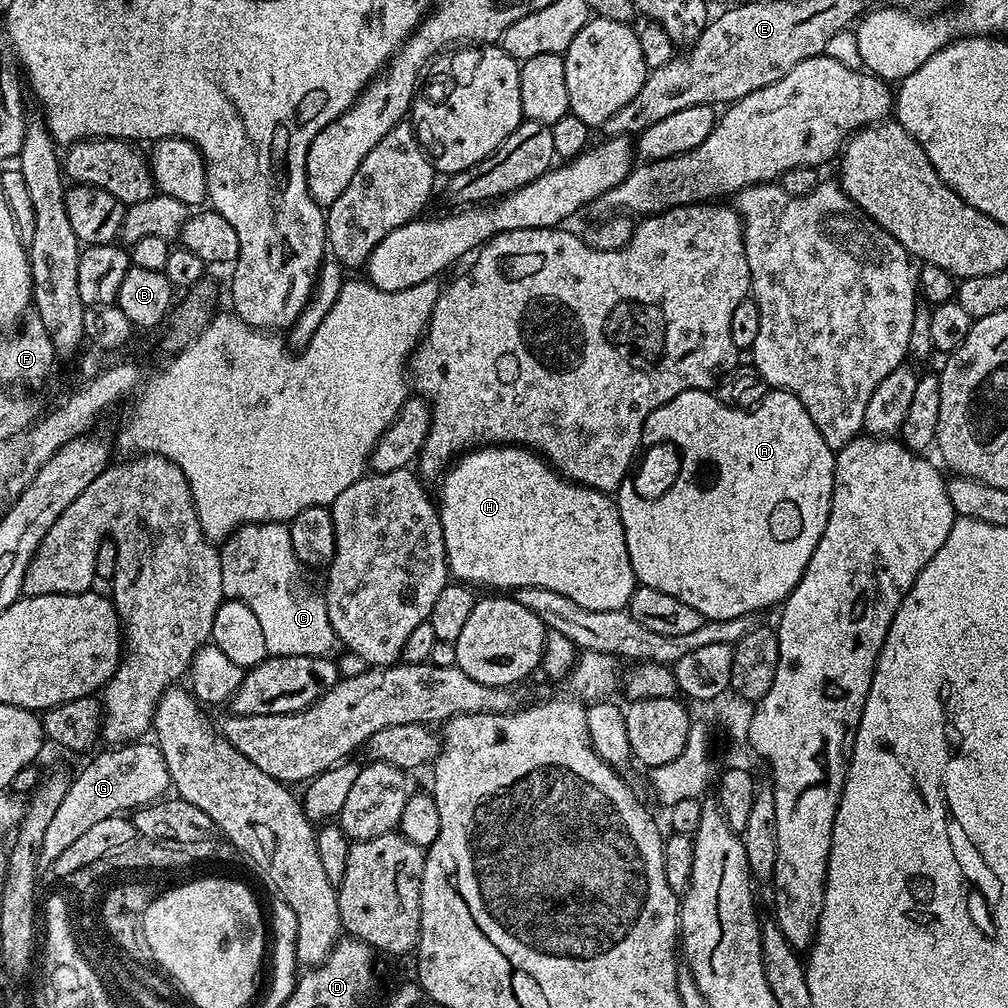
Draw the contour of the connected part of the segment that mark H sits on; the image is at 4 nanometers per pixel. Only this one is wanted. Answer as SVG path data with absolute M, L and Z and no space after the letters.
M515 444L476 446L465 451L443 473L439 484L438 511L448 571L457 581L469 586L481 584L488 588L484 590L542 586L542 590L566 594L586 610L627 609L638 581L634 566L630 566L620 511L609 493L565 480L543 456Z

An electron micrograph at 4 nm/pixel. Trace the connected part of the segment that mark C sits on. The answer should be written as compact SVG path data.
M287 523L242 524L219 549L222 562L222 590L228 600L240 600L258 618L263 631L268 656L328 656L338 641L334 626L330 626L330 614L319 591L315 592L304 581L302 565L297 560Z

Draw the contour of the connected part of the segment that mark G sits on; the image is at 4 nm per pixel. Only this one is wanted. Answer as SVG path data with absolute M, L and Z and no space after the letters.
M133 741L131 744L108 748L94 757L78 774L71 779L66 797L62 798L57 813L42 837L40 851L41 865L51 866L54 858L71 846L84 831L90 830L97 822L119 814L144 807L161 799L171 787L166 760L154 742Z

